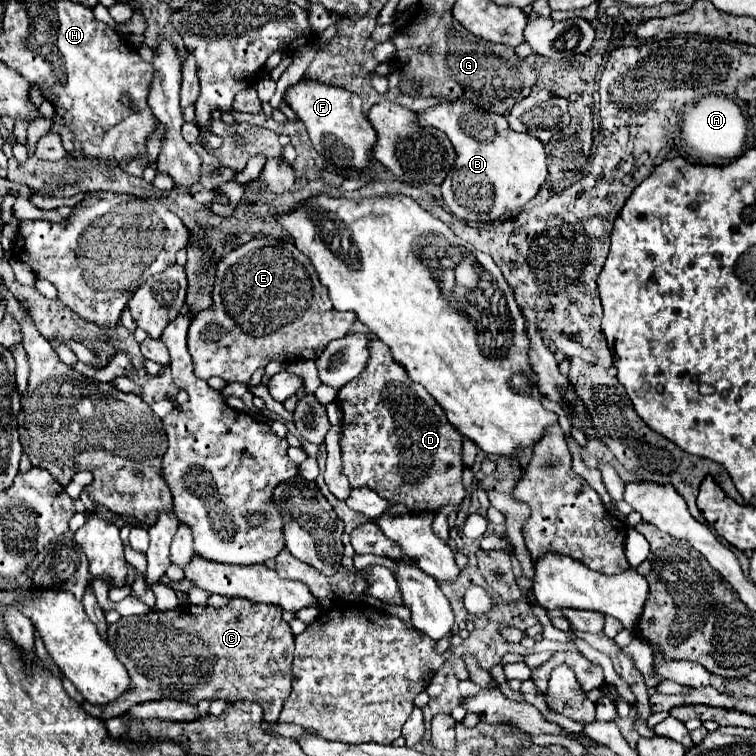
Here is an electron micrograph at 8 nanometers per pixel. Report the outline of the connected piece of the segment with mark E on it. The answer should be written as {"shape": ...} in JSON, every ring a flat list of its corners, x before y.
{"shape":[[256,236,222,258,212,298,214,306,200,312,188,328,188,352,194,360,194,376,200,380,220,376,226,382,240,382,248,386,254,370,272,360,282,364,284,360,286,364,294,360,316,360,328,342,346,336,356,320,352,312,340,314,334,310,310,260,288,238,274,240,268,236]]}

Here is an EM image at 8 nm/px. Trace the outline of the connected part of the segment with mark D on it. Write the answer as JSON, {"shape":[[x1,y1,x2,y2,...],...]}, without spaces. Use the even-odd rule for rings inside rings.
{"shape":[[378,338,370,342,370,360,366,370,348,382,338,392,338,406,342,408,342,474,350,480,352,488,366,486,374,490,380,498,394,502,386,512,394,514,410,514,410,512,438,512,442,506,452,504,460,506,464,500,462,488,462,436,454,426,446,420,440,404,426,392,424,386,418,384,418,390,408,388,410,380,406,370,400,368,398,362,392,360,390,348,382,344]]}

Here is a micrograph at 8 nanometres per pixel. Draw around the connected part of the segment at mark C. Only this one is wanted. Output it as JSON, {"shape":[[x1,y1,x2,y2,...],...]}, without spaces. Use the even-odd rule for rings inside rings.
{"shape":[[230,600,226,606,222,608,212,608,212,606,194,606,194,604,180,604,174,610,168,612,148,612,144,616,126,616,120,618,114,624,108,624,108,632,106,632,106,642,110,644,110,648,114,648,118,660,122,660,122,664,126,664,126,670,130,672,130,680,134,684,134,692,126,692,126,696,122,696,122,700,114,702,114,704,106,704,102,708,94,706,92,716,98,716,100,720,104,718,112,718,112,716,120,716,124,712,128,712,134,704,138,702,150,702,150,700,158,700,158,698,176,698,182,702,190,702,190,704,198,704,204,698,224,698,228,702,236,702,236,700,250,700,250,702,258,702,258,704,284,704,286,696,290,694,290,682,292,682,292,660,294,660,294,634,288,622,282,620,282,608,274,608,272,604,250,604,250,600]]}

